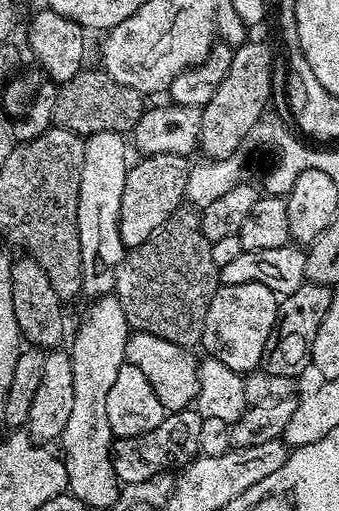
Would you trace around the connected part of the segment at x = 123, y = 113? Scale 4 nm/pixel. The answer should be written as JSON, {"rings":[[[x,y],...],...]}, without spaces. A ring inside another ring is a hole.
{"rings":[[[84,70],[72,80],[62,81],[55,94],[54,123],[60,128],[75,132],[84,138],[102,132],[130,133],[137,126],[145,110],[144,93],[113,79],[108,72]]]}

